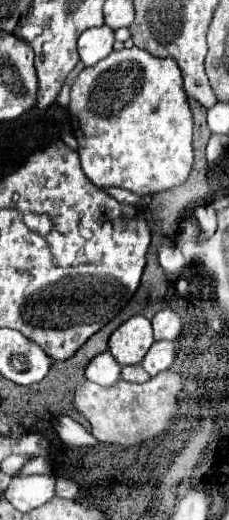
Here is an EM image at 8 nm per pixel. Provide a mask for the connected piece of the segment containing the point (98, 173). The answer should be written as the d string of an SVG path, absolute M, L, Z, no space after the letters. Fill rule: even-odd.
M123 48L123 50L113 50L107 58L99 60L95 66L89 66L89 68L83 68L83 72L77 76L73 88L71 88L71 102L69 102L69 110L77 122L77 130L73 130L73 136L77 138L77 144L79 144L79 158L81 158L81 168L85 172L85 176L99 188L111 188L111 186L117 186L117 188L125 188L133 194L139 194L139 196L145 196L145 194L157 194L157 192L163 192L163 190L171 190L175 186L181 186L187 178L189 178L189 172L191 172L191 164L193 164L193 112L189 110L189 104L187 104L187 94L185 94L185 88L183 88L183 78L181 78L181 72L179 72L179 66L175 64L175 60L171 58L155 58L151 56L147 50L143 48Z

